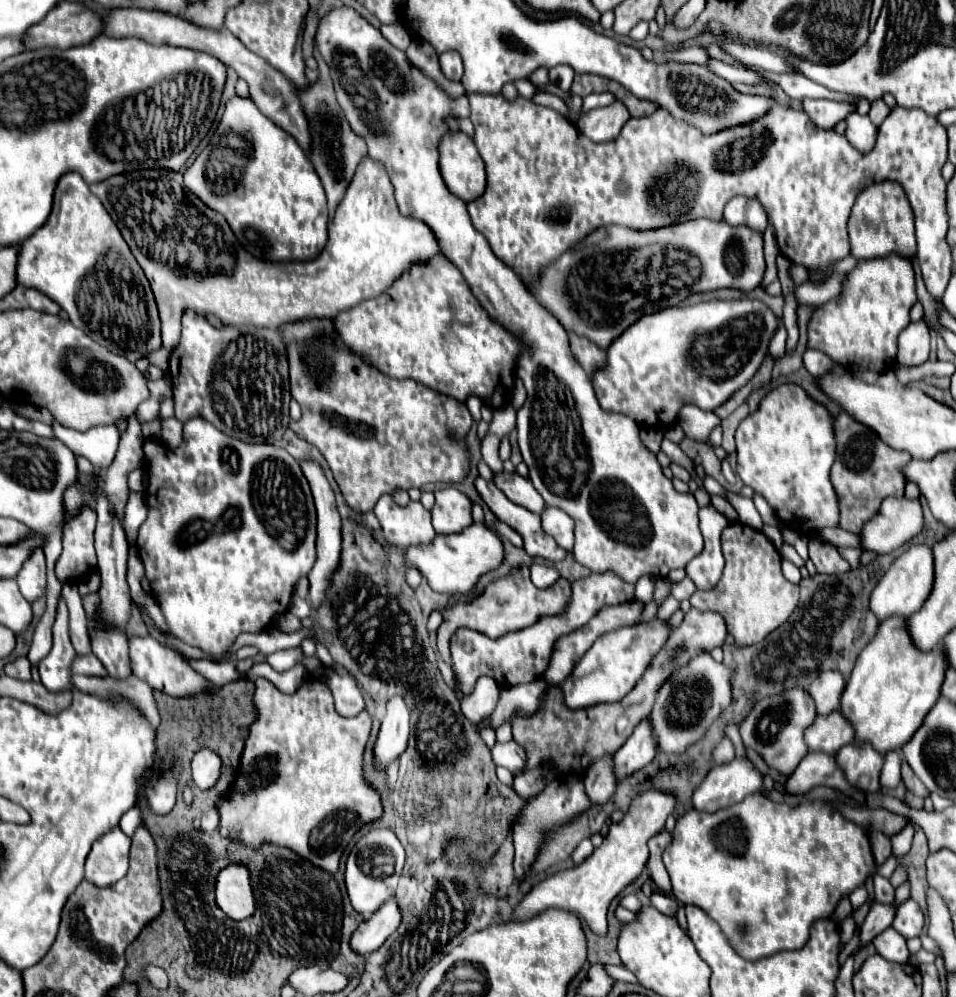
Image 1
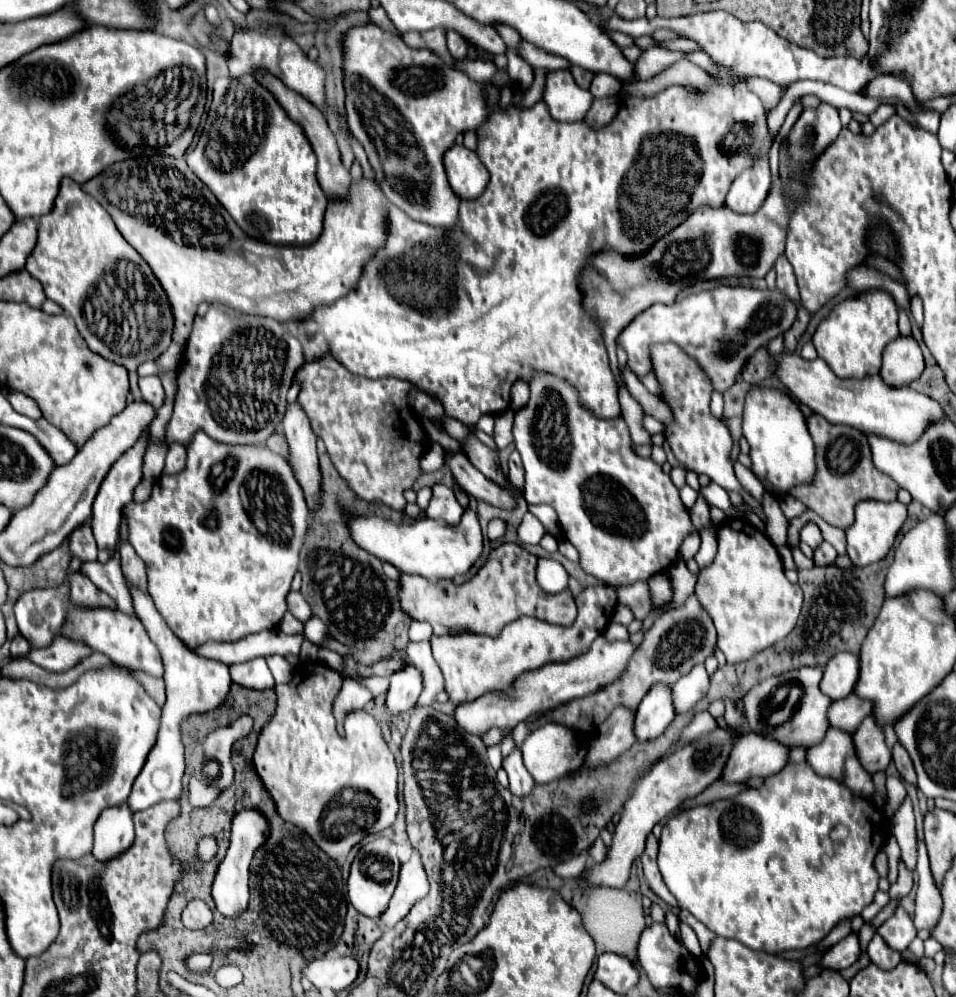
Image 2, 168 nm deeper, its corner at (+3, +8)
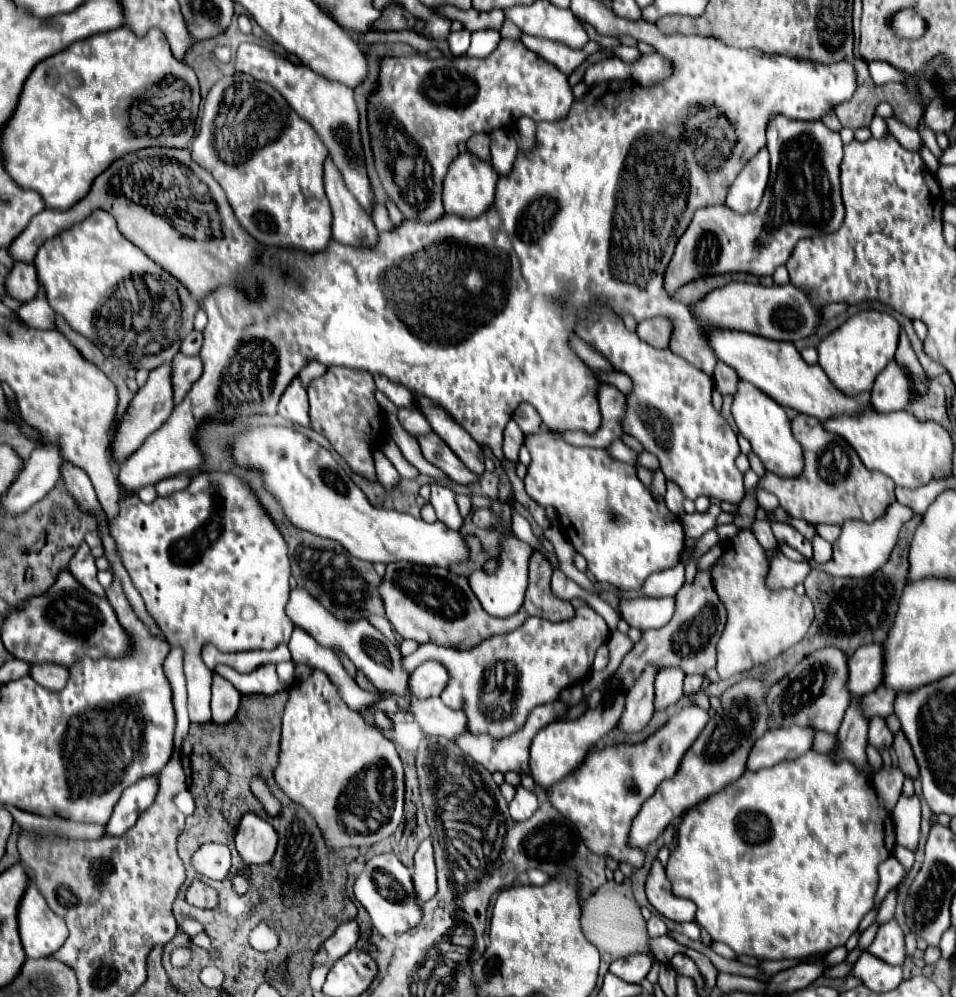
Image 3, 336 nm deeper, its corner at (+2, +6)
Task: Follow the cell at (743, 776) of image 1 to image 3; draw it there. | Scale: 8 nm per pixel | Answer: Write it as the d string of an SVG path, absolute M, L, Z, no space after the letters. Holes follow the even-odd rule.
M775 728L767 730L751 748L747 758L747 770L775 766L785 760L797 760L811 748L811 728Z

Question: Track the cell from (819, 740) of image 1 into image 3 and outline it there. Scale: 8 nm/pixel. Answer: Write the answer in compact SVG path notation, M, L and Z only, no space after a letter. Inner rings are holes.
M879 686L877 690L861 698L861 714L865 718L873 718L873 716L887 718L889 714L893 714L893 700L895 700L895 692Z

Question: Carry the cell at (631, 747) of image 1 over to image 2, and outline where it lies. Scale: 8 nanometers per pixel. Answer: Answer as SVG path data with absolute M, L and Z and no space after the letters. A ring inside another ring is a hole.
M652 686L636 710L636 738L652 740L660 736L674 720L674 716L676 712L672 706L672 688Z

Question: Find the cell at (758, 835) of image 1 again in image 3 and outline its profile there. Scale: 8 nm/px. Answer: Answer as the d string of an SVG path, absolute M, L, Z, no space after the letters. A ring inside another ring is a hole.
M809 750L807 754L799 756L793 762L781 762L771 768L763 768L759 772L745 772L731 786L723 788L721 792L709 796L707 800L691 808L677 828L675 846L669 854L665 870L671 882L673 894L695 902L697 906L695 920L699 926L703 926L711 934L713 942L723 942L731 946L737 954L755 956L759 960L805 958L809 954L829 952L835 946L843 946L849 940L849 936L859 928L859 922L875 904L875 892L879 882L877 866L893 854L893 848L895 848L895 830L893 830L891 814L877 804L877 796L869 778L863 772L859 772L851 762L843 760L835 764L831 762L829 756Z

